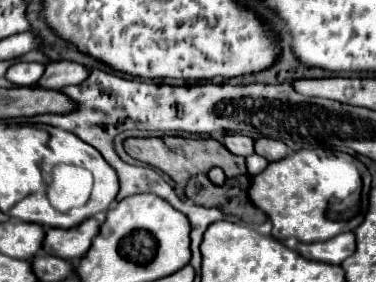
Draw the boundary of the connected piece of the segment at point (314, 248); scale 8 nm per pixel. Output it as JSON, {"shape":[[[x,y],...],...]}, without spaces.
{"shape":[[[340,233],[338,237],[322,243],[298,243],[296,251],[314,261],[324,261],[324,263],[334,263],[340,265],[346,257],[350,257],[356,251],[354,243],[354,233]]]}

